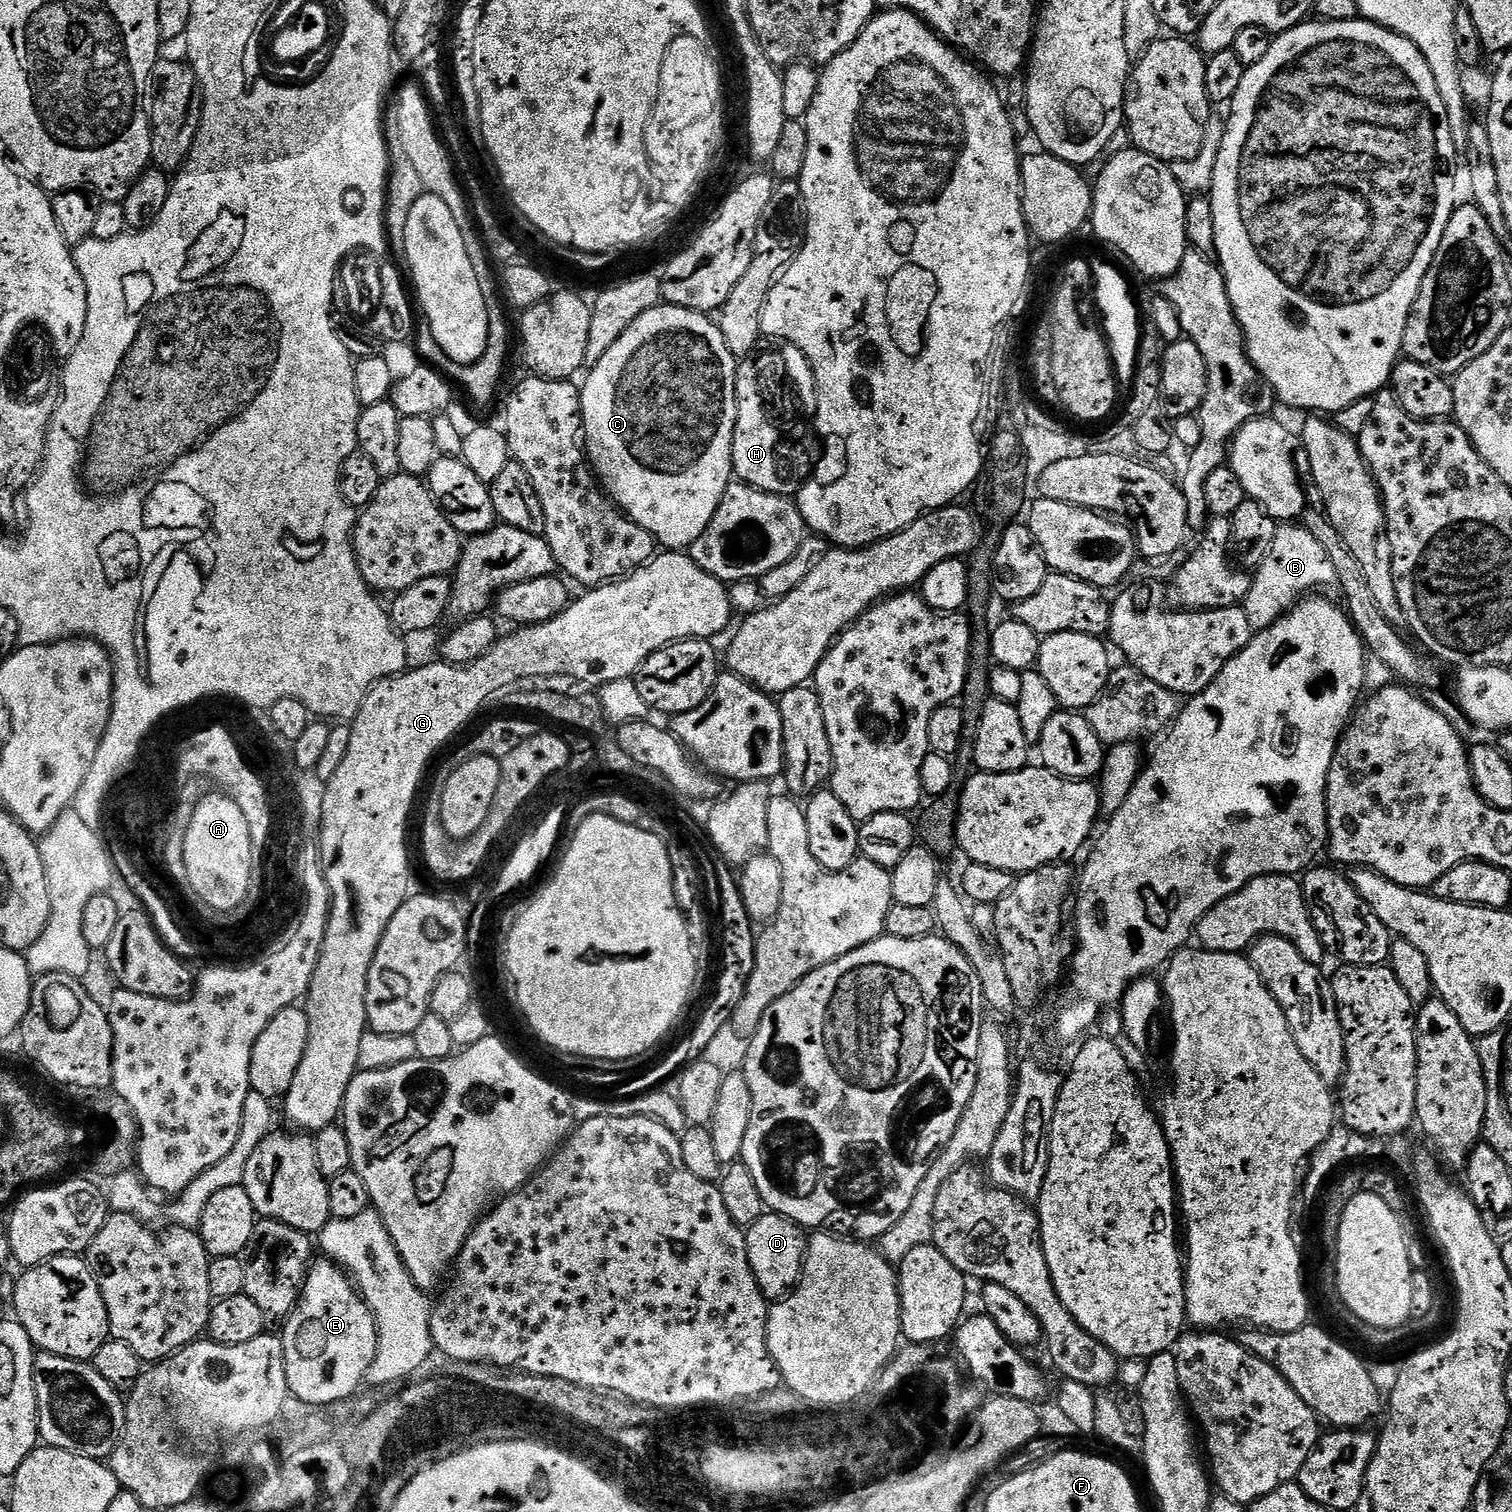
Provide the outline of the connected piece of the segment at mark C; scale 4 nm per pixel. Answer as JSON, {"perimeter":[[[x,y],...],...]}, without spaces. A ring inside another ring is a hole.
{"perimeter":[[[661,302],[655,308],[646,310],[628,328],[622,336],[606,352],[597,364],[591,365],[592,373],[588,381],[580,388],[580,413],[584,419],[584,439],[582,441],[589,465],[605,493],[613,504],[638,526],[642,526],[656,539],[657,545],[668,550],[688,550],[698,538],[712,525],[716,511],[720,509],[722,498],[728,485],[733,483],[732,443],[734,442],[734,426],[738,406],[736,405],[736,365],[737,357],[726,346],[726,338],[722,338],[719,323],[711,315],[695,312],[689,308],[679,308],[667,302]]]}

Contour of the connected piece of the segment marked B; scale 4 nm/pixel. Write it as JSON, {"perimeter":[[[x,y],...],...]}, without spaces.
{"perimeter":[[[1300,522],[1281,523],[1266,551],[1268,557],[1265,558],[1260,573],[1255,573],[1250,594],[1242,605],[1254,630],[1274,626],[1309,594],[1337,583],[1334,565],[1327,550]]]}

